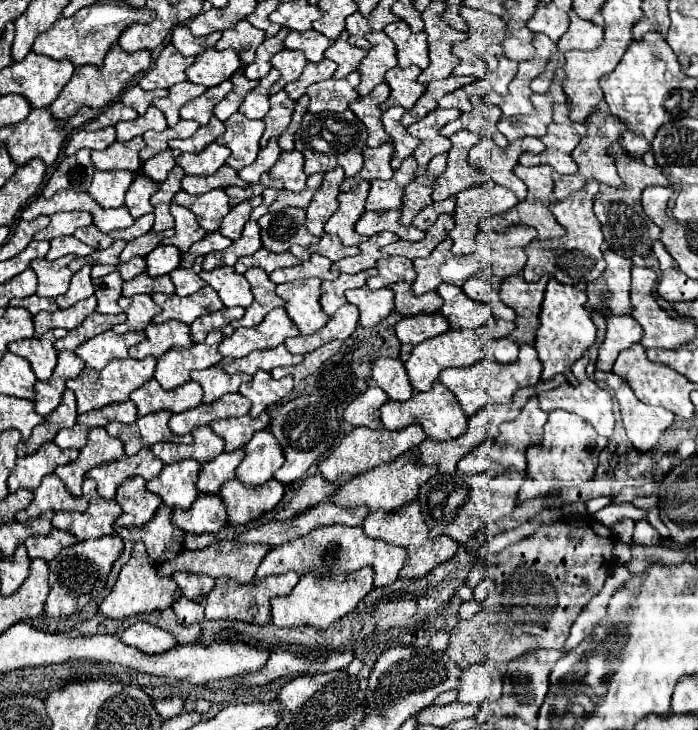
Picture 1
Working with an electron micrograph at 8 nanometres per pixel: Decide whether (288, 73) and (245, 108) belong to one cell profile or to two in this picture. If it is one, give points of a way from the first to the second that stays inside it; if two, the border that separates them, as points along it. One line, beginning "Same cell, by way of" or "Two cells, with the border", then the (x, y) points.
Two cells, with the border (269, 95), (269, 89), (274, 84), (276, 84), (278, 78), (280, 77), (280, 73), (273, 67)

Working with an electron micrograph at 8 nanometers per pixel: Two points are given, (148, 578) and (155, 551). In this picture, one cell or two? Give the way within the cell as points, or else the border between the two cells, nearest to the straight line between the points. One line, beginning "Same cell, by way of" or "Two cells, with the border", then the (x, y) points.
Two cells, with the border (112, 587), (116, 584), (124, 564), (128, 562), (136, 542), (143, 541), (150, 562), (156, 566)

